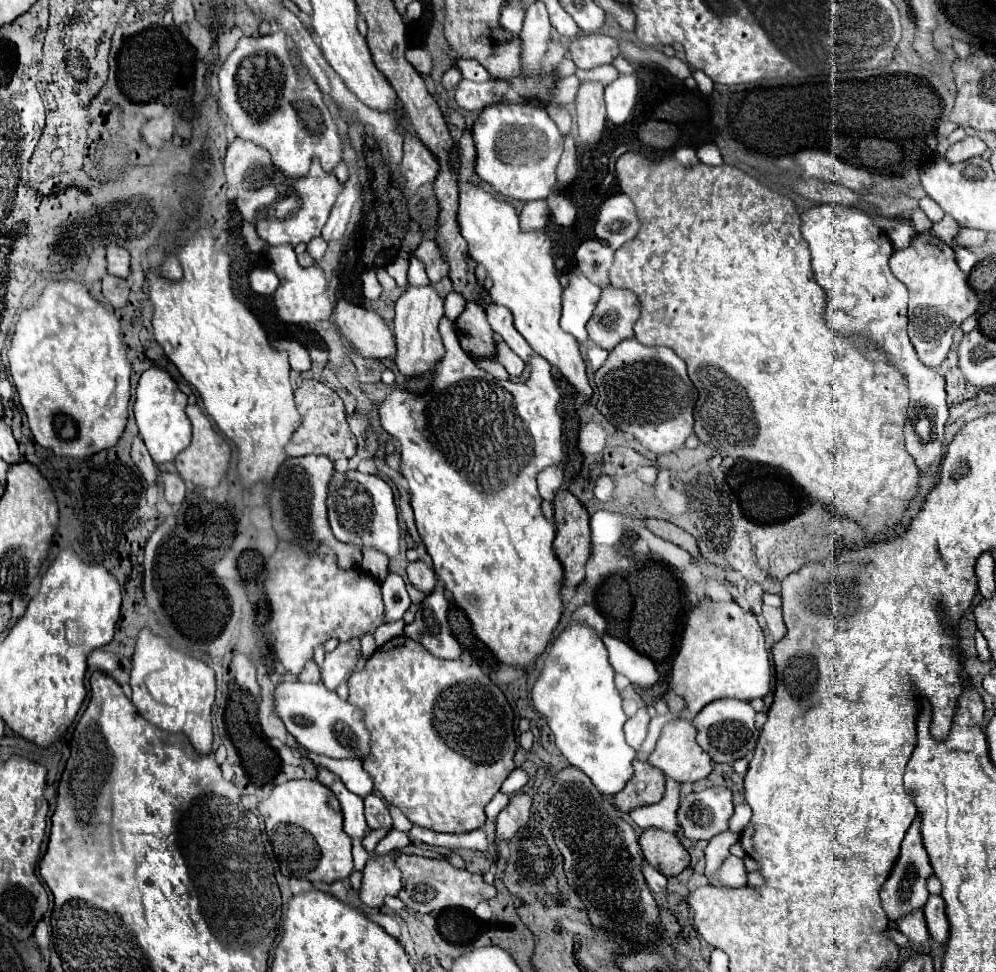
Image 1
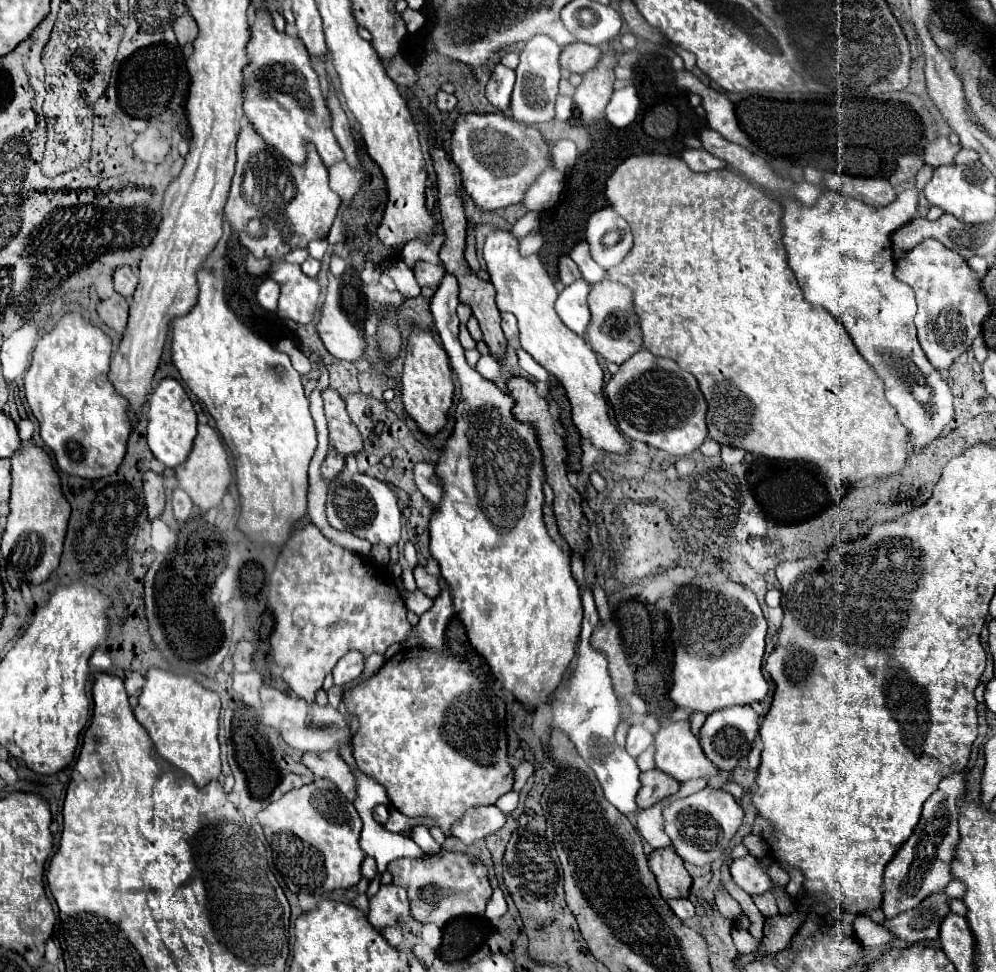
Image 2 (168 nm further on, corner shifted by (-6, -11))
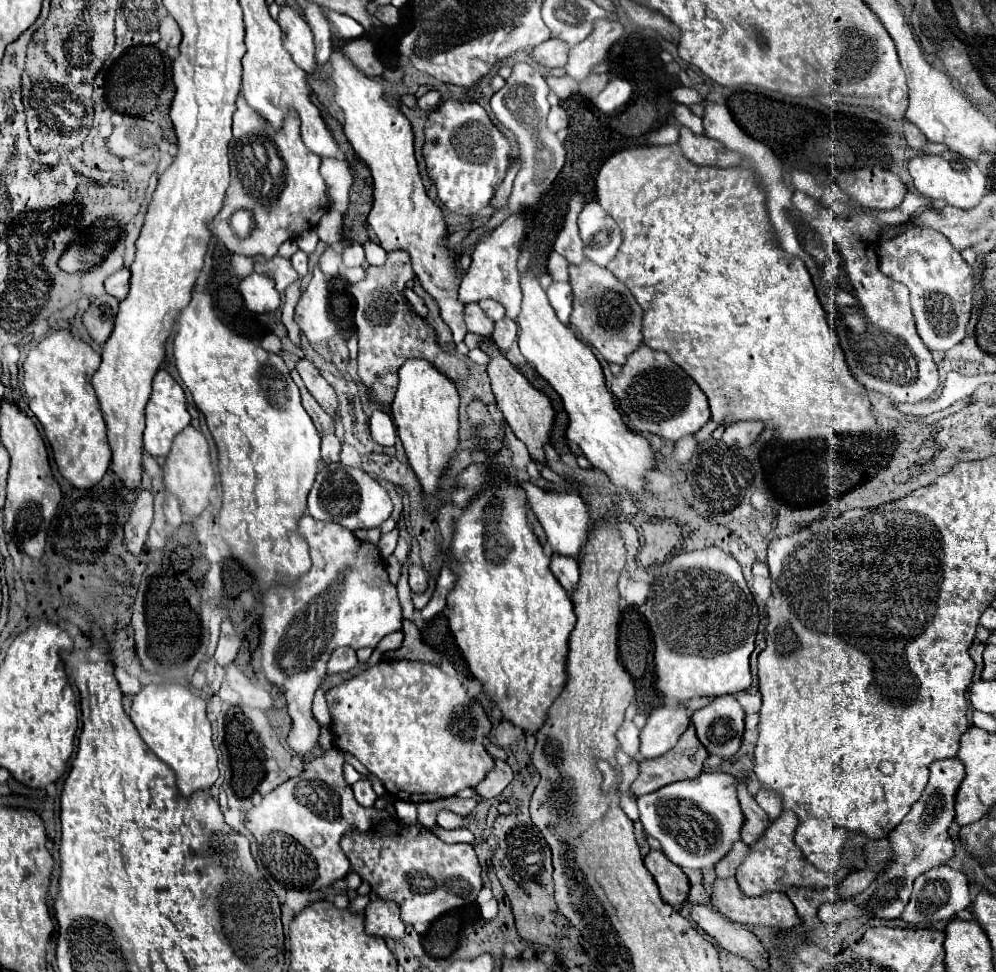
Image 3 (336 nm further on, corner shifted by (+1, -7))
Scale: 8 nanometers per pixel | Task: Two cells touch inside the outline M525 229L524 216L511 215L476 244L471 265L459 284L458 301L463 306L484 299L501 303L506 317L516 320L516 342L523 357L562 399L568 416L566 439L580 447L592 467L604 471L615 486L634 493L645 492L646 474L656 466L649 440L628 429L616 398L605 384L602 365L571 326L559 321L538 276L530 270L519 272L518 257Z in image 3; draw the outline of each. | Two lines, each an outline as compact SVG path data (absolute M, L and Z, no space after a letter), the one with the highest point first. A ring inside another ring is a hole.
M522 214L511 215L476 244L471 254L471 265L464 272L458 288L458 301L463 306L473 302L478 303L484 299L494 299L505 308L508 319L517 320L522 301L518 257L525 229L524 216Z
M530 270L520 272L520 288L522 301L516 320L516 342L523 357L561 397L568 416L566 439L580 447L592 467L604 471L615 486L634 493L647 491L646 474L656 466L649 440L626 426L592 348L580 340L571 326L559 321L538 276Z

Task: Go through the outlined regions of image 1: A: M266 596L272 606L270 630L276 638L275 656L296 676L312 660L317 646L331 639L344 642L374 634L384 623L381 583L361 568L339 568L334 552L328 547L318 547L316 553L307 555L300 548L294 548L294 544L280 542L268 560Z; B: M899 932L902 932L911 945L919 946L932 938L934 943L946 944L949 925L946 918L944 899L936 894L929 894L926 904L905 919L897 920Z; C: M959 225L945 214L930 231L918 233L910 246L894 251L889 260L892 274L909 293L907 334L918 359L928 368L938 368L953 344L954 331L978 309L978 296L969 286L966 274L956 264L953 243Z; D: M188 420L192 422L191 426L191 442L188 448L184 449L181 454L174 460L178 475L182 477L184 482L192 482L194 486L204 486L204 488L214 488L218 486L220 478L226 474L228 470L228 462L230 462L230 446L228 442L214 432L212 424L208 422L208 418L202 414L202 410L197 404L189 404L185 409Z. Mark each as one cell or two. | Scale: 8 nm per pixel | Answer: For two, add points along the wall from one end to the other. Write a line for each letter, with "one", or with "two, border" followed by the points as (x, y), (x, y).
A: one
B: two, border (921, 908), (925, 922), (930, 936)
C: two, border (930, 231), (941, 239), (952, 247)
D: one

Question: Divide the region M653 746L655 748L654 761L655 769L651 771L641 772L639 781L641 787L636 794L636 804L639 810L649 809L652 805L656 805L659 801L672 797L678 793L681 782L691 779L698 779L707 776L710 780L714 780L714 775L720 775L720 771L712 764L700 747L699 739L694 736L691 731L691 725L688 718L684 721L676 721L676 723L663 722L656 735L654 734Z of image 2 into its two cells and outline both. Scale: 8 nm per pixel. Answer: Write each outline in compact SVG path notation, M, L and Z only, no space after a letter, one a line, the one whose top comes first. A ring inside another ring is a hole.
M688 718L684 721L676 721L676 723L663 722L656 735L654 734L653 746L655 748L654 761L655 768L660 769L664 773L668 773L674 779L685 782L691 779L698 779L707 776L710 780L714 780L714 775L720 775L720 771L712 764L700 747L699 739L694 736L691 731L691 725Z
M657 768L641 772L639 781L641 787L636 794L636 804L639 810L649 809L659 801L672 797L678 793L681 786L681 781Z

